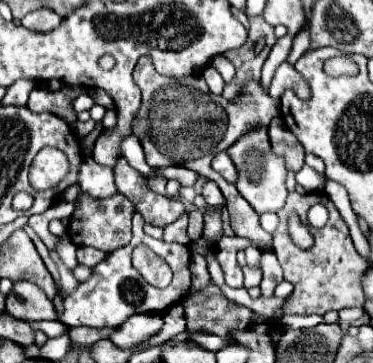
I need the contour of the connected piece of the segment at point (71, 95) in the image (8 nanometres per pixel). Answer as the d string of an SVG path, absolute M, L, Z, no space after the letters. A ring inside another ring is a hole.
M63 85L63 89L59 89L59 91L49 91L45 87L39 87L39 89L31 91L27 107L33 113L49 111L53 115L59 115L59 117L63 117L63 121L67 121L71 125L77 121L77 115L73 111L73 101L81 93L87 93L87 91L79 85Z

